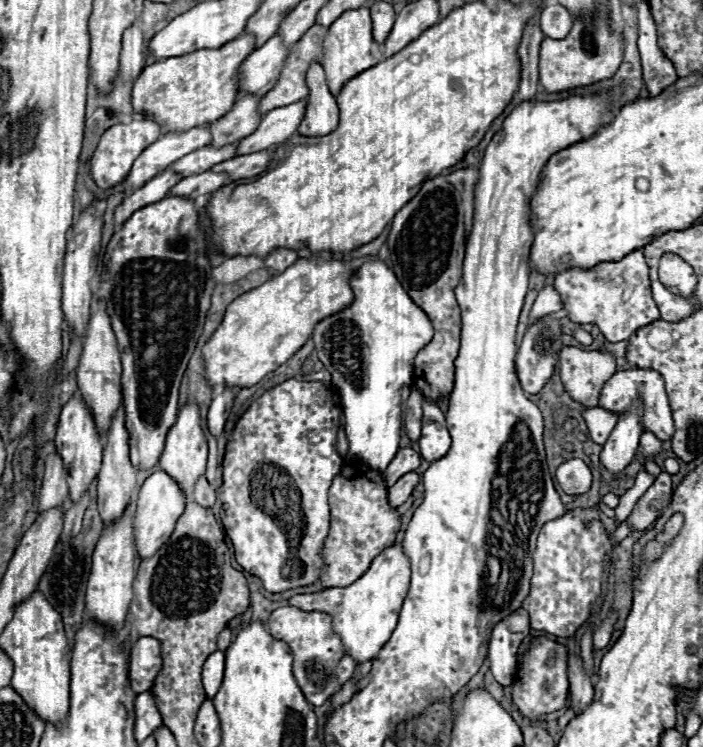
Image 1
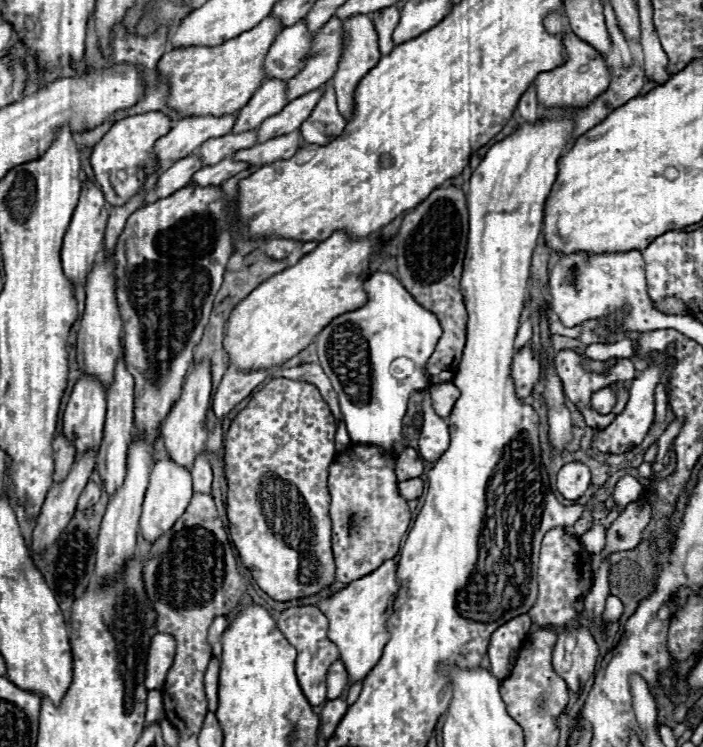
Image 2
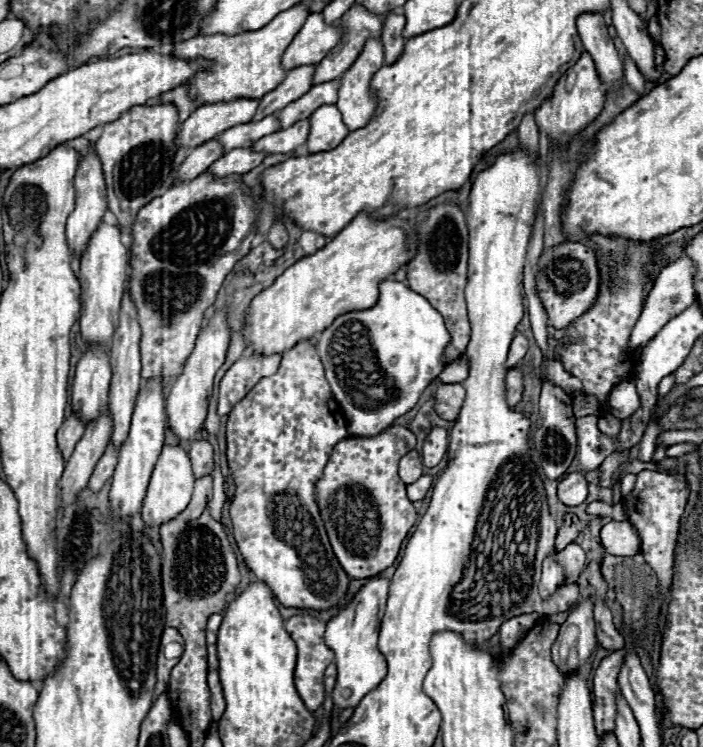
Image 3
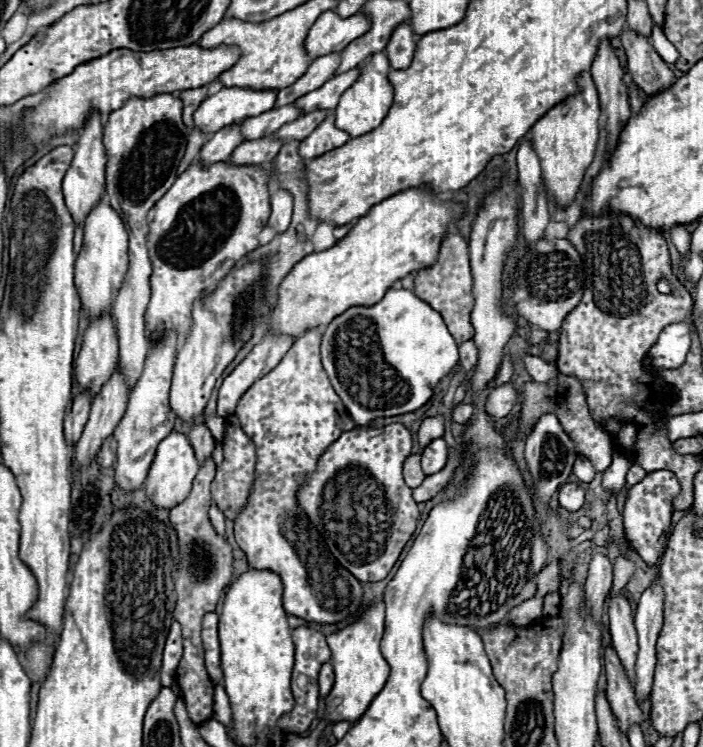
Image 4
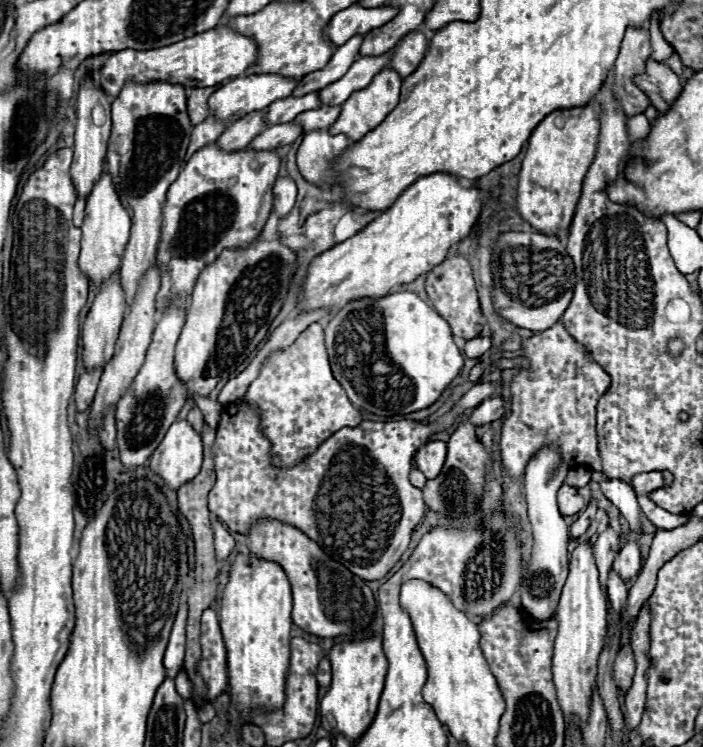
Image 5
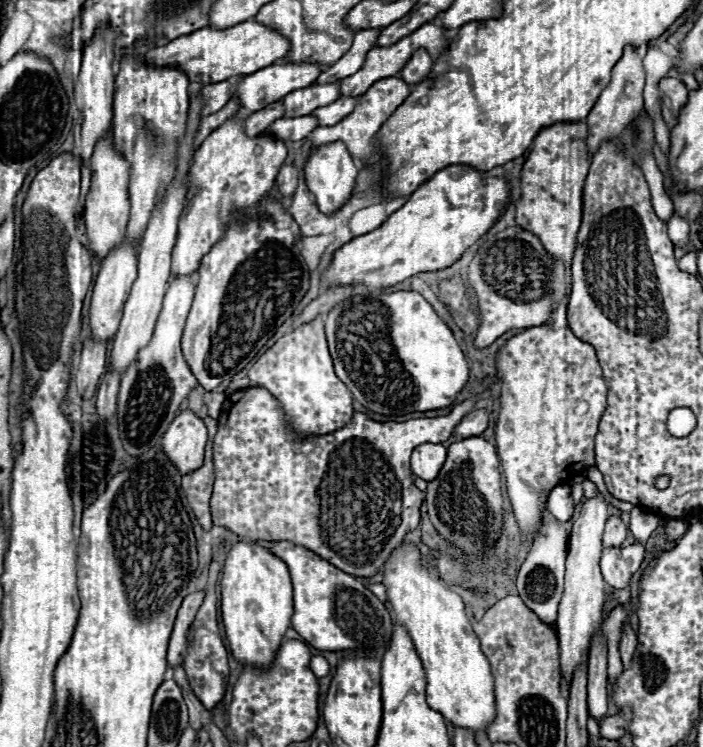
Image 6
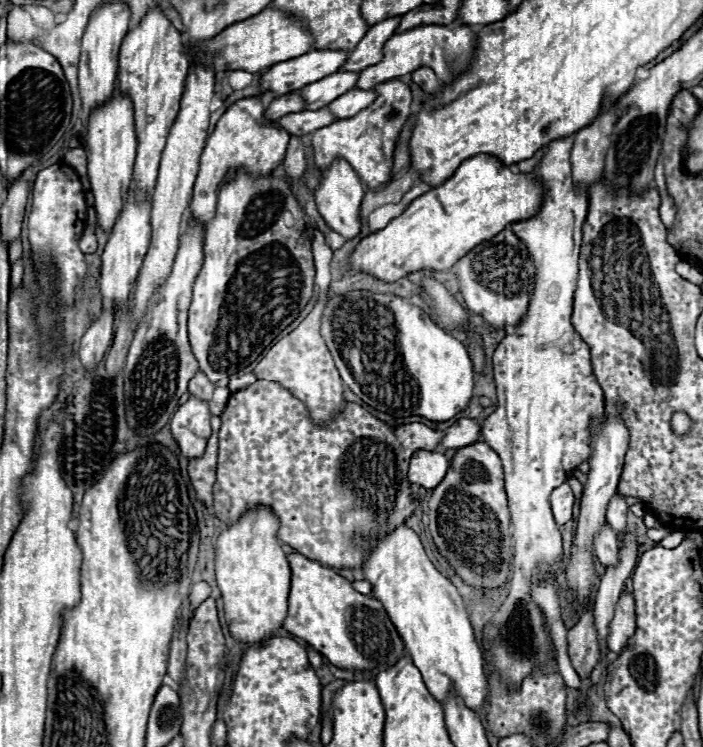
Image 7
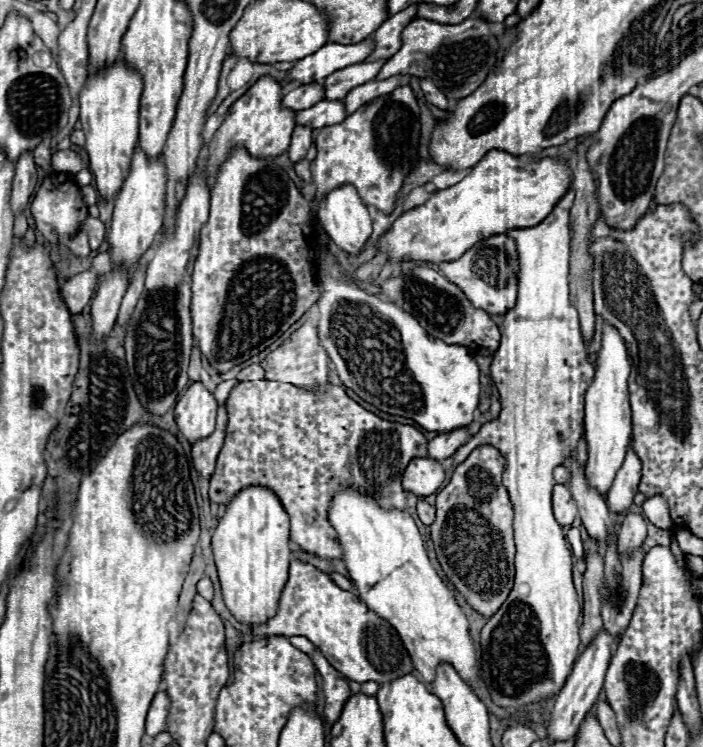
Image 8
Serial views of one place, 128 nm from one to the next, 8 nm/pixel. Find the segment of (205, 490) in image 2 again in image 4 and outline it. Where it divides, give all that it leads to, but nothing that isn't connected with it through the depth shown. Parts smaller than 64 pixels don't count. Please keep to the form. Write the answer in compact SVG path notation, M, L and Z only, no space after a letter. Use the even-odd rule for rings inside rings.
M194 422L194 424L190 424L190 428L192 428L192 430L190 430L190 434L188 434L188 440L190 440L192 448L194 448L194 454L196 454L198 464L202 466L204 460L208 460L208 458L212 456L216 442L214 442L210 430L208 430L202 422Z

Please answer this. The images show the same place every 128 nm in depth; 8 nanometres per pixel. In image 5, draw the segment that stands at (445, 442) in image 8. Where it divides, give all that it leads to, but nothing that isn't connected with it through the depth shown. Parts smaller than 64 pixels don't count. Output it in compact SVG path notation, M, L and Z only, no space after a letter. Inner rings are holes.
M502 396L486 398L486 400L482 400L482 402L474 408L474 412L470 414L470 420L472 420L474 426L494 422L494 420L502 418L502 416L508 412L508 404L510 404L510 400L508 400L508 398L502 398Z

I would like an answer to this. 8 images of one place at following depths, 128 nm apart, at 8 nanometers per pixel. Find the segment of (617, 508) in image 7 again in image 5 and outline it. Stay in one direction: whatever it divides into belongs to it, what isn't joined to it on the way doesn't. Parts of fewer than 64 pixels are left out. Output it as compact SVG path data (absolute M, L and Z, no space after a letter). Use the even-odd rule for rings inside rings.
M608 528L604 530L596 544L594 544L594 560L596 560L596 568L600 572L600 584L602 588L606 588L606 580L608 580L608 574L612 570L612 562L616 558L616 554L620 552L620 540L618 540L618 534Z

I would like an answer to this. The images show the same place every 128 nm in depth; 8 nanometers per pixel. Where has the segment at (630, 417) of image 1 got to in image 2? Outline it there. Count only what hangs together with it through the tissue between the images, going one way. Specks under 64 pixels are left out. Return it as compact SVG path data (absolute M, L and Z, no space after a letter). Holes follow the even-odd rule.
M652 362L638 378L634 378L632 388L630 388L630 398L628 398L624 412L618 414L610 426L596 432L594 446L598 446L598 450L610 452L610 454L624 454L644 440L644 436L654 420L654 386L660 382L660 374L662 374L664 366L666 366L664 362Z

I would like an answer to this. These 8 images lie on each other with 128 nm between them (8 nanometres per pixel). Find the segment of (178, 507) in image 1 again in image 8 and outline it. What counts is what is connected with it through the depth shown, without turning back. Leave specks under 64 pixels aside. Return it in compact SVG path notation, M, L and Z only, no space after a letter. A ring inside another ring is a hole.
M192 382L192 386L178 400L174 408L174 420L190 444L208 438L214 432L216 408L218 404L212 392L208 392L200 382Z

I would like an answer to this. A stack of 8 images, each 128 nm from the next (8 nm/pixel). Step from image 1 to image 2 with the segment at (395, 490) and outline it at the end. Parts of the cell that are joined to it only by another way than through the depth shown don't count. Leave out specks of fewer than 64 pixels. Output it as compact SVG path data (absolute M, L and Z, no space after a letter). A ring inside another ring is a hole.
M410 478L410 480L404 480L404 482L398 482L398 490L400 490L402 498L414 500L414 498L418 498L422 494L424 482L420 478Z

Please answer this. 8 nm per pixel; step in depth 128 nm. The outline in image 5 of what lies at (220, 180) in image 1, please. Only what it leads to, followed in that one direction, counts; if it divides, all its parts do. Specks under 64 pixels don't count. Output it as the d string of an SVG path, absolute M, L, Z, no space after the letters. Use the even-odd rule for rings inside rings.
M294 122L268 126L248 144L248 150L258 150L258 152L260 150L276 150L278 146L292 144L298 136L302 136L302 128L294 126Z

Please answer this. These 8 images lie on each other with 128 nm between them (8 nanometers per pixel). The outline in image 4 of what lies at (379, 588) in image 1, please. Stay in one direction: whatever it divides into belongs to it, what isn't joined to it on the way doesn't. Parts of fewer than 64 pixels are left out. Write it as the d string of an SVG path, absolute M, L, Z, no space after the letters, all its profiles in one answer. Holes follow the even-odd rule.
M376 600L352 624L340 628L338 632L334 632L326 638L328 646L332 650L330 662L336 672L336 680L334 680L332 692L326 698L326 712L324 712L324 716L328 718L330 724L340 722L340 720L356 722L364 714L364 710L368 708L372 698L386 684L390 666L380 654L382 634L384 634L384 602Z

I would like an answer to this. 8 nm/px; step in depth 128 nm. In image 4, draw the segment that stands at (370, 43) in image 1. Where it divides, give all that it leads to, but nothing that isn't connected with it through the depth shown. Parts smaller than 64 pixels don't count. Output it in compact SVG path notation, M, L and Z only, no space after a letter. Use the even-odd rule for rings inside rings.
M376 52L368 58L368 62L360 68L358 80L340 96L340 102L336 106L336 126L340 130L346 130L352 138L358 138L382 124L382 118L386 116L386 110L390 108L390 102L394 98L392 86L386 78L386 70L390 70L388 58L384 52Z

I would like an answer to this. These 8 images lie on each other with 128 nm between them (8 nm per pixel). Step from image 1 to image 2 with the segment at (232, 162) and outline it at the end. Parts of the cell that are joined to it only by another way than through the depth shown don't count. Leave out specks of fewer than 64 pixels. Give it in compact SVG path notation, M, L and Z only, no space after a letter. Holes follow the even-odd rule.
M292 132L292 134L286 134L286 136L280 136L280 138L272 138L264 144L256 144L248 150L240 150L234 154L234 160L236 162L246 162L250 166L256 166L256 168L262 168L262 166L268 166L268 164L274 164L278 162L280 158L292 158L296 154L296 150L300 148L302 144L302 138L300 138L300 132Z

